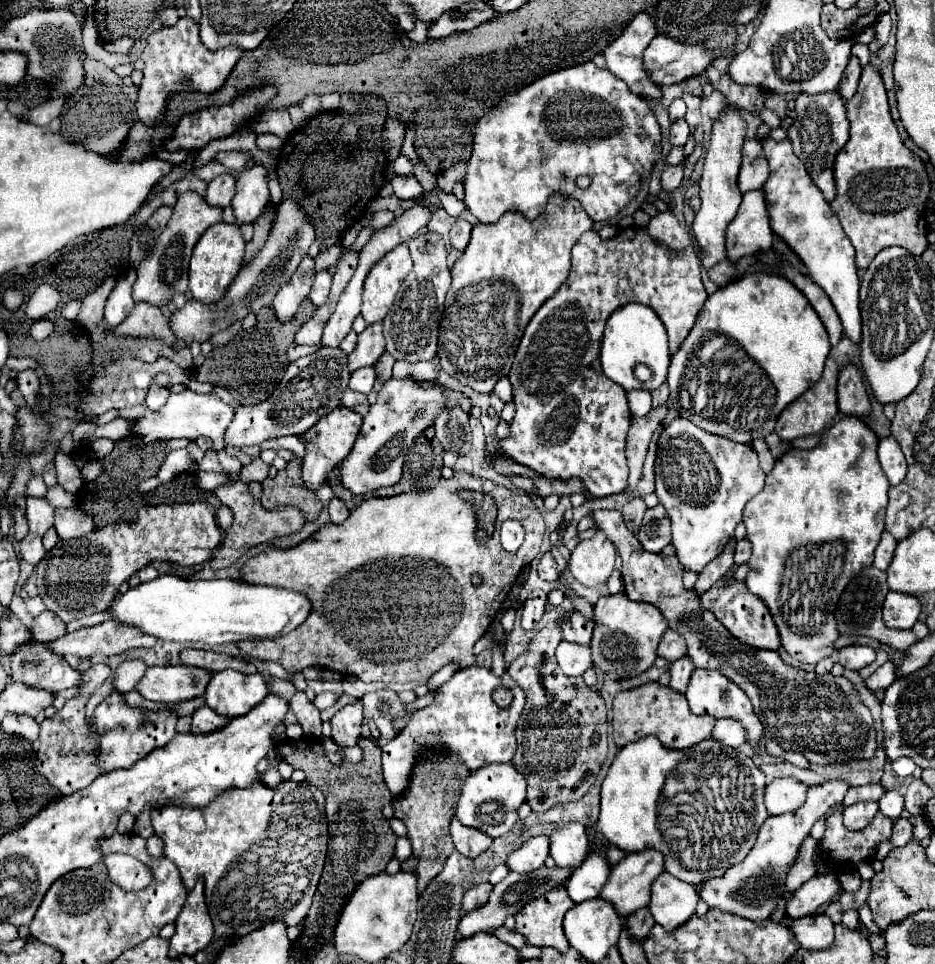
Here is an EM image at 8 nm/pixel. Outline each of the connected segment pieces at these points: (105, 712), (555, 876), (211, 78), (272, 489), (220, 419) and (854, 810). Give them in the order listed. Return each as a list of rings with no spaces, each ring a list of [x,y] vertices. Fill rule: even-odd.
[[[113,692],[103,704],[97,706],[95,716],[91,720],[93,730],[99,734],[99,744],[101,744],[101,754],[97,758],[97,764],[105,770],[117,770],[117,768],[131,768],[135,762],[151,754],[155,748],[165,746],[177,732],[177,716],[171,710],[139,710],[139,708],[129,708],[123,704],[121,694]]]
[[[543,866],[543,868],[537,868],[537,870],[529,872],[529,874],[509,872],[507,878],[501,880],[501,882],[493,888],[493,892],[491,892],[491,896],[489,896],[489,902],[487,902],[483,908],[477,908],[477,910],[469,912],[469,914],[459,922],[455,940],[461,940],[461,938],[471,936],[471,934],[475,934],[475,932],[487,932],[487,930],[491,930],[491,928],[503,926],[505,918],[517,914],[525,904],[529,904],[529,900],[535,900],[537,896],[549,892],[549,888],[565,886],[571,874],[573,874],[573,868],[569,868],[569,872],[565,872],[565,868],[557,868],[557,866],[555,866],[555,868]]]
[[[189,16],[179,18],[175,26],[163,26],[155,34],[149,36],[140,58],[143,58],[143,80],[139,86],[137,96],[137,114],[143,124],[161,124],[165,120],[163,112],[167,106],[167,98],[177,92],[203,92],[213,94],[225,80],[229,72],[235,68],[239,56],[243,54],[237,46],[227,46],[223,50],[209,50],[199,40],[199,24]],[[187,77],[191,79],[189,86],[183,86],[182,81]]]
[[[297,458],[287,466],[287,470],[277,472],[275,478],[267,478],[261,482],[263,496],[261,502],[265,508],[275,508],[279,504],[289,504],[301,508],[307,522],[315,522],[321,512],[321,502],[317,500],[315,492],[307,490],[301,480],[301,460]],[[305,492],[305,494],[303,494]]]
[[[185,390],[179,394],[171,394],[167,398],[167,404],[163,408],[159,408],[157,412],[145,410],[145,414],[137,416],[137,418],[121,418],[119,416],[105,426],[93,426],[93,424],[79,422],[72,432],[72,438],[75,446],[79,447],[92,442],[95,438],[109,438],[113,442],[123,442],[131,436],[137,436],[147,444],[147,442],[155,442],[155,440],[171,440],[171,438],[195,440],[199,436],[209,436],[215,444],[215,450],[221,452],[225,446],[223,434],[225,434],[225,428],[229,426],[231,420],[233,420],[233,408],[229,404],[225,404],[219,396],[197,394],[193,390]]]
[[[857,802],[853,806],[847,806],[843,810],[843,824],[845,824],[845,828],[859,832],[865,826],[869,826],[869,822],[877,814],[877,810],[879,810],[877,802]]]

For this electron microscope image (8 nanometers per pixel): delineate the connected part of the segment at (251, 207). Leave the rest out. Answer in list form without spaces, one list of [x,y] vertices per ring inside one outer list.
[[[255,164],[249,170],[243,170],[235,186],[237,186],[237,192],[231,206],[233,206],[237,226],[253,224],[269,202],[265,166]]]

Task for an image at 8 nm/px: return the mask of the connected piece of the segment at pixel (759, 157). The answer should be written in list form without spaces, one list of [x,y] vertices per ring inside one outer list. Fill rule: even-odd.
[[[755,138],[745,140],[743,144],[743,162],[741,162],[741,170],[739,170],[739,190],[741,194],[751,192],[751,190],[759,190],[765,180],[769,178],[769,164],[763,156],[763,148],[761,142]]]

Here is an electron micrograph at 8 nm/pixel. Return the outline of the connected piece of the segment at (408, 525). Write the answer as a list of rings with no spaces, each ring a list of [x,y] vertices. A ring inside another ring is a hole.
[[[455,472],[449,480],[439,478],[435,486],[425,490],[411,490],[391,498],[363,500],[343,524],[327,524],[295,548],[269,548],[247,560],[241,580],[307,594],[313,602],[313,610],[299,628],[283,638],[249,640],[239,642],[237,646],[245,656],[283,664],[287,672],[303,672],[307,666],[319,666],[341,674],[355,674],[363,682],[419,682],[449,662],[455,662],[457,670],[469,668],[475,664],[475,642],[491,626],[503,600],[517,582],[519,572],[539,554],[543,532],[543,516],[529,494],[513,492],[501,484],[487,482],[467,472]],[[467,486],[491,488],[491,496],[499,506],[495,534],[487,544],[479,544],[475,540],[477,514],[471,502],[457,494]],[[511,518],[519,520],[527,532],[525,542],[517,552],[503,550],[499,542],[499,526]],[[473,572],[479,572],[485,578],[483,586],[473,586]]]

